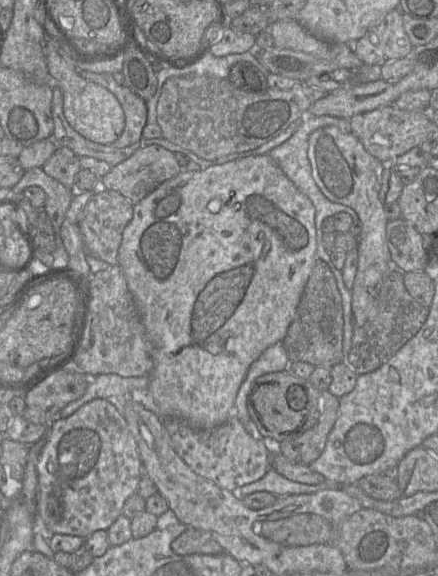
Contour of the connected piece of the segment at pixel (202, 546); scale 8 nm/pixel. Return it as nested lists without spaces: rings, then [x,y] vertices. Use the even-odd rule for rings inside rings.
[[[188,527],[171,543],[171,547],[177,555],[219,555],[225,553],[224,548],[210,532],[198,530],[193,527]]]

